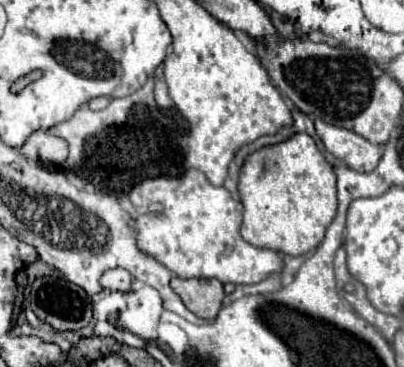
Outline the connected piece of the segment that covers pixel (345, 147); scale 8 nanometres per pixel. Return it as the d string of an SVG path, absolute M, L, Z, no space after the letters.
M314 120L316 134L322 138L326 150L342 160L346 166L358 172L370 172L380 162L380 146L368 142L352 130L326 124L322 120Z

